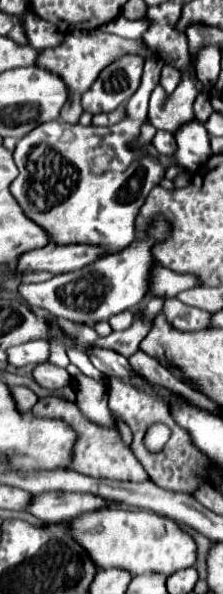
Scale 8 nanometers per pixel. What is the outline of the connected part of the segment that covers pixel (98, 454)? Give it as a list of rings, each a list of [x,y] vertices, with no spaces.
[[[49,396],[49,398],[41,398],[35,408],[31,410],[31,414],[35,416],[53,416],[53,418],[63,418],[65,422],[69,422],[77,432],[79,432],[79,440],[75,446],[75,456],[73,456],[73,464],[71,468],[75,472],[93,476],[93,478],[113,478],[118,481],[143,482],[149,476],[145,474],[145,468],[141,466],[141,462],[135,458],[135,454],[123,446],[119,432],[115,430],[105,430],[93,422],[89,422],[79,408],[75,406],[75,402],[69,402],[65,398],[57,398],[57,396]]]

